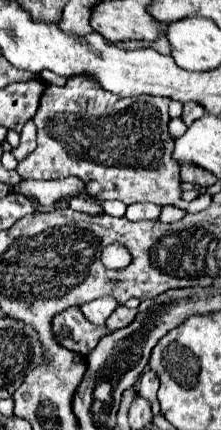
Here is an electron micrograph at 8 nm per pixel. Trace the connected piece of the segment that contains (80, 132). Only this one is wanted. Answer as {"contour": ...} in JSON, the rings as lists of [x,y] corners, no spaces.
{"contour":[[[84,74],[70,78],[64,86],[42,84],[42,102],[38,114],[32,118],[38,126],[38,148],[18,164],[16,170],[22,178],[52,180],[78,176],[86,182],[86,192],[100,200],[170,204],[187,213],[203,210],[202,201],[199,207],[195,201],[186,202],[180,198],[180,166],[172,156],[176,140],[170,138],[168,132],[170,98],[146,94],[138,98],[118,98]]]}

